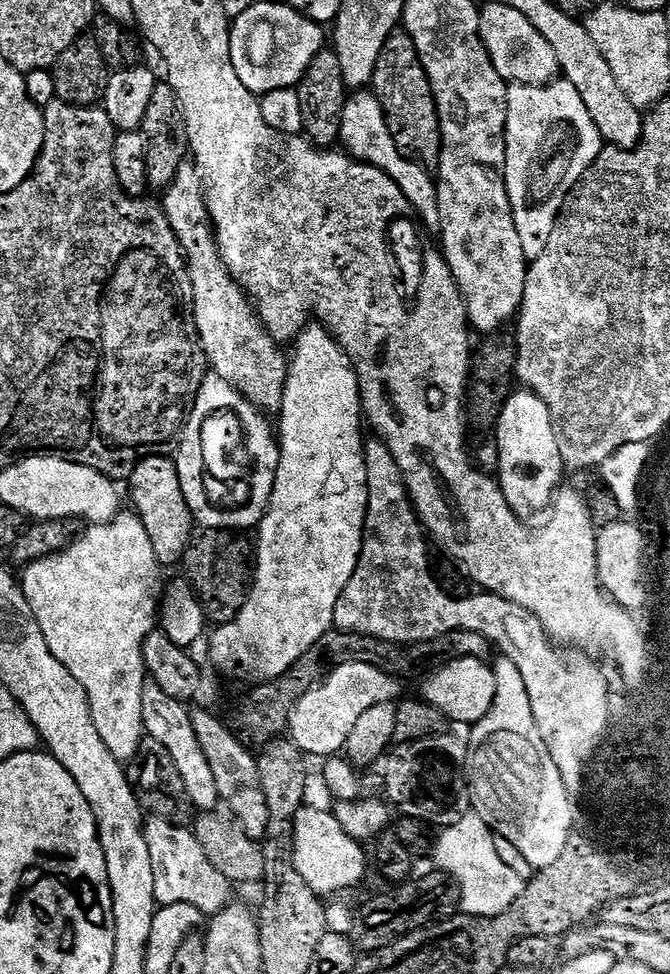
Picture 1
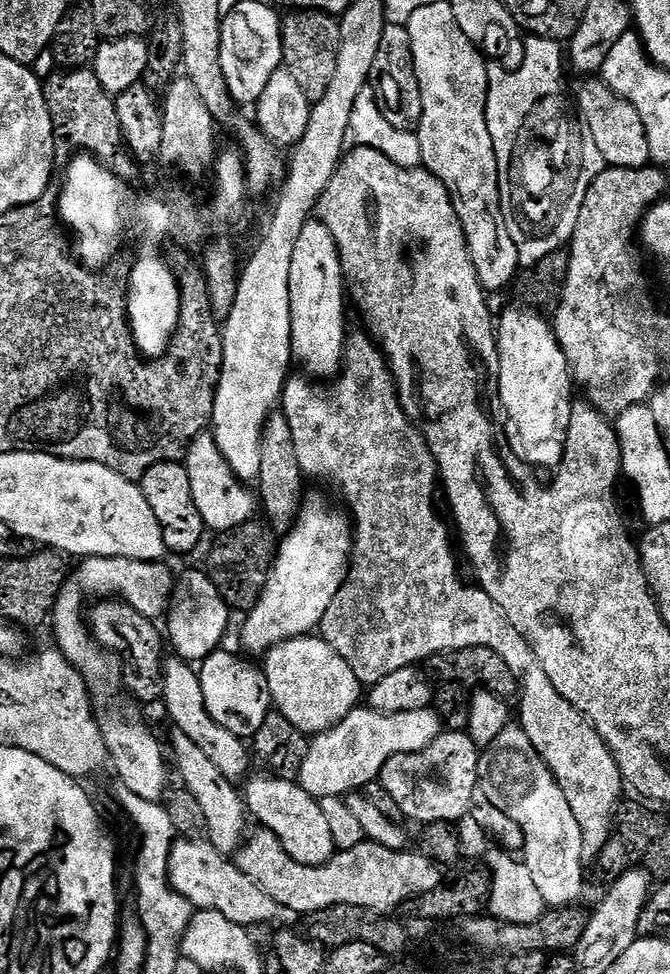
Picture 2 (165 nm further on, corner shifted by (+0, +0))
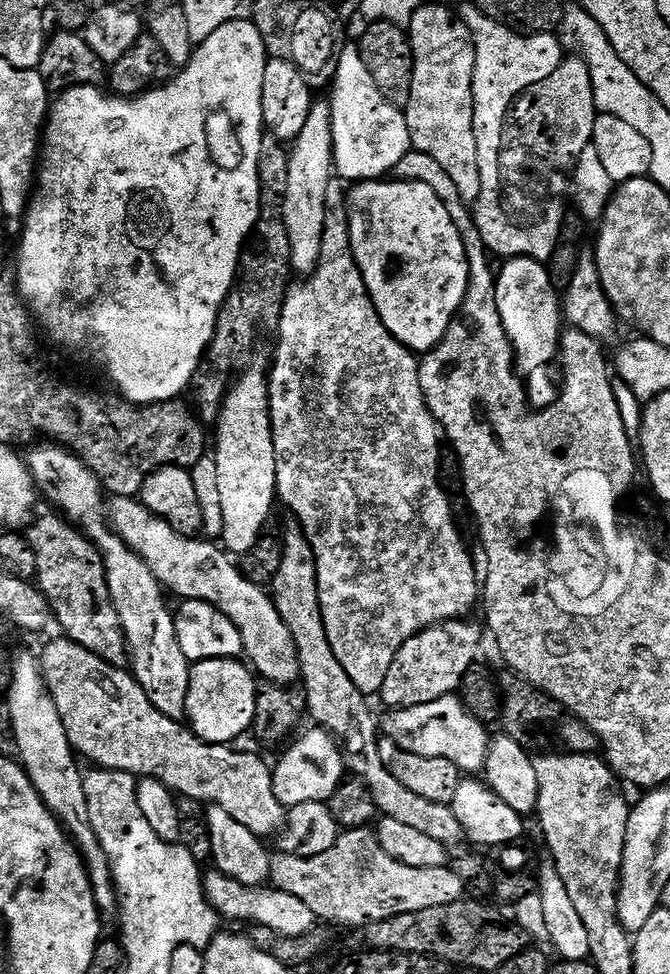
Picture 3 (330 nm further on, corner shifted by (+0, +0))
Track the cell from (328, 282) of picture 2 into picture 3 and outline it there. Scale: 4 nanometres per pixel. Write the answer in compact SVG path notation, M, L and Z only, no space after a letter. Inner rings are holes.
M317 99L310 110L310 118L306 118L306 126L302 126L302 134L298 134L298 138L291 141L288 154L288 181L284 195L284 225L286 226L286 234L290 234L293 273L311 274L318 266L318 258L322 254L322 230L326 226L326 194L333 183L332 168L334 169L332 105L327 99Z

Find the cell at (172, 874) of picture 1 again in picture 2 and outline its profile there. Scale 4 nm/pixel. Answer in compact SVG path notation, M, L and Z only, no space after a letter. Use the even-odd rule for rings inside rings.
M177 839L170 850L168 859L168 880L172 888L182 898L186 898L193 909L206 912L220 912L230 922L245 926L264 924L278 913L278 906L266 890L262 890L253 880L246 878L242 870L229 857L223 856L207 839Z

